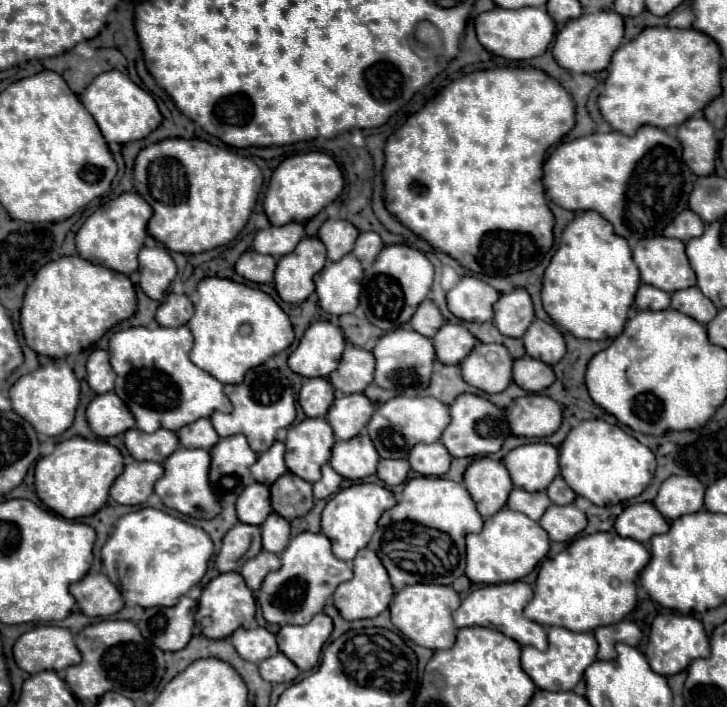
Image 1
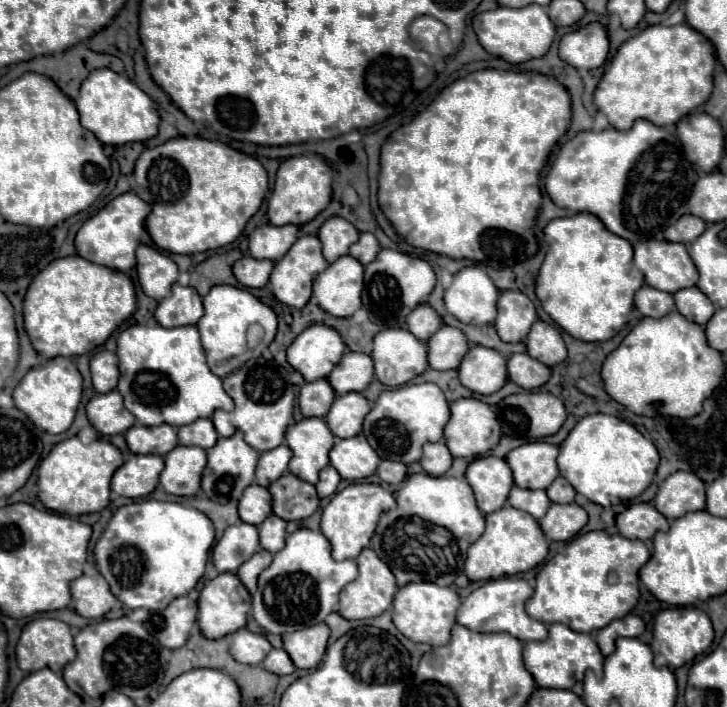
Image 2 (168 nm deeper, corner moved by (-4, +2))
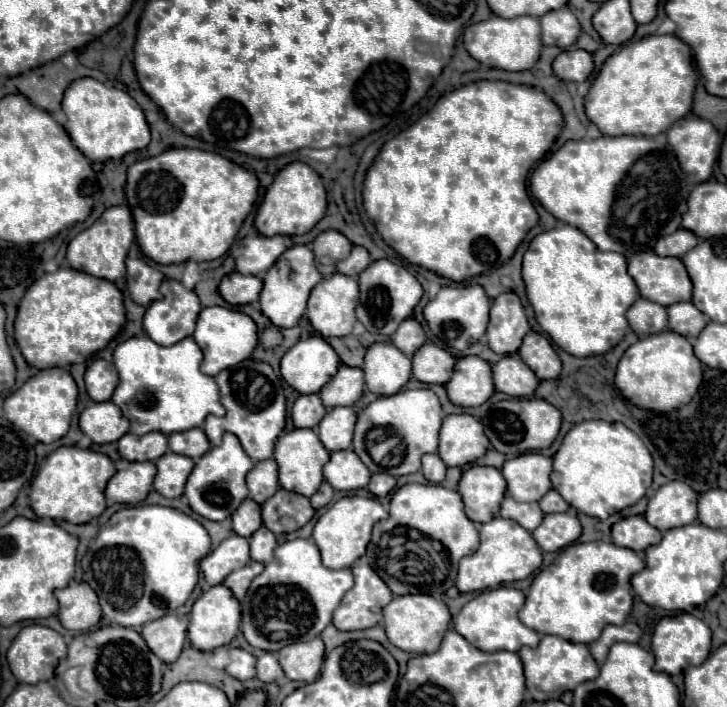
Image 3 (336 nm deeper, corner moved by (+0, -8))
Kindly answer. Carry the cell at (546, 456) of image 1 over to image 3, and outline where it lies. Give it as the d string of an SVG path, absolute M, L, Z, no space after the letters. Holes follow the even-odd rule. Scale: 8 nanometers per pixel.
M527 452L521 454L517 458L511 458L503 464L501 468L505 480L507 480L507 494L511 498L515 498L517 502L537 502L541 500L549 490L551 490L551 458L543 456L543 454L535 454L535 452Z

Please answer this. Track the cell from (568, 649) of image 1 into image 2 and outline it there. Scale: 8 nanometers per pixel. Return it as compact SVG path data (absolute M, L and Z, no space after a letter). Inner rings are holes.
M551 624L549 636L545 642L527 642L523 646L523 662L525 668L535 678L541 688L571 688L575 682L583 680L585 670L599 672L603 664L603 656L599 646L589 634L575 632L565 624Z

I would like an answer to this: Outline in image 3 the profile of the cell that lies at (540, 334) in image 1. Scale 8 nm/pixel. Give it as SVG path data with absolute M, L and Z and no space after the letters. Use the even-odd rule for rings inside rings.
M529 332L523 338L519 356L537 374L539 380L557 378L561 372L561 360L559 360L557 352L553 350L551 342L543 334Z

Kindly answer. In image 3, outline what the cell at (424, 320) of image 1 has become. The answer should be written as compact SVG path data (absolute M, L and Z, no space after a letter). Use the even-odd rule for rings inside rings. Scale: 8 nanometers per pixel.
M407 318L405 322L401 322L401 326L397 328L397 332L395 332L395 336L391 340L395 342L395 346L401 352L413 356L413 352L417 352L425 344L427 334L425 334L423 326L415 318Z

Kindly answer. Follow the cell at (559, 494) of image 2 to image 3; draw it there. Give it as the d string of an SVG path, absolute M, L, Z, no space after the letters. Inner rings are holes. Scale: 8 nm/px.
M549 490L541 500L539 500L539 506L545 514L551 514L551 512L567 512L569 504L561 498L561 494L557 490Z

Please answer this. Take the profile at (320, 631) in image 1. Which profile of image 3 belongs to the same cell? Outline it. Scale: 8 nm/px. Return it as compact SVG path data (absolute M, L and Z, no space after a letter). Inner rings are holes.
M317 636L309 642L295 642L277 652L281 668L289 680L313 682L319 676L323 664L323 640Z

